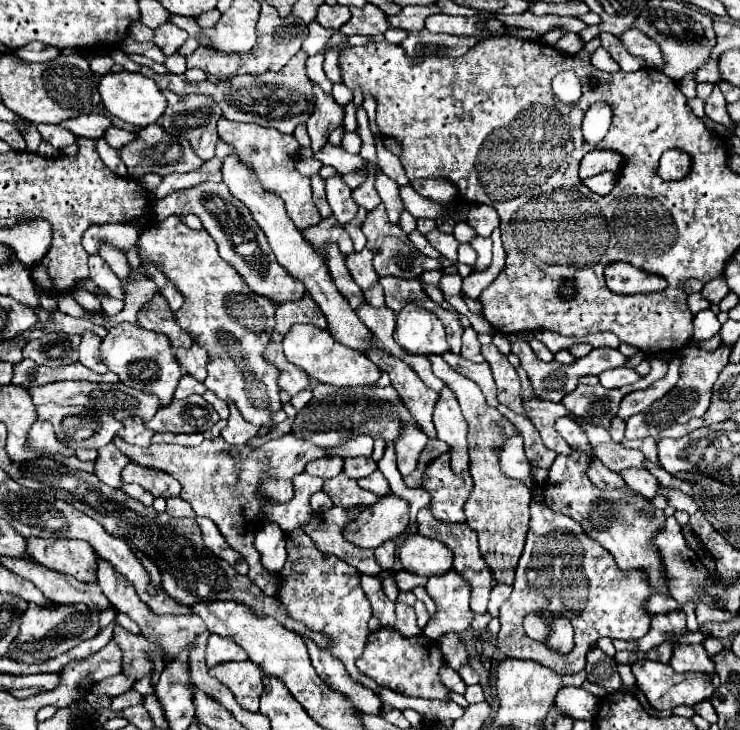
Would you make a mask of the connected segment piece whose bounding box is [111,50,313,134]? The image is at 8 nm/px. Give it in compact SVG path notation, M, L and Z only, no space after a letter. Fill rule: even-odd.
M121 50L113 52L111 58L121 64L125 70L133 70L133 72L141 72L143 76L155 80L155 84L159 86L159 90L171 90L177 96L187 96L187 94L201 94L201 96L211 96L217 106L223 110L223 116L227 120L233 122L253 122L259 126L269 126L269 128L277 128L283 134L293 134L295 126L301 122L307 122L307 118L313 112L313 92L311 92L311 80L305 74L305 60L307 54L305 52L297 52L289 64L279 70L279 72L269 72L265 74L265 78L253 78L251 74L245 76L235 76L235 80L221 80L221 82L189 82L185 78L185 74L155 74L151 68L139 66L135 62L131 62ZM279 88L287 88L293 90L297 94L275 94L275 90Z

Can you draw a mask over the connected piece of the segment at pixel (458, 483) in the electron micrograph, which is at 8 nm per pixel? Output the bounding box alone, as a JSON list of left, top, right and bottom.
[423,454,473,522]

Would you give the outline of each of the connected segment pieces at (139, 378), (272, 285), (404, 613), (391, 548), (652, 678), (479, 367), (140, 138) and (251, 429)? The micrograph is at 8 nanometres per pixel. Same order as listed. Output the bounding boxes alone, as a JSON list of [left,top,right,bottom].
[[99,322,181,406],[151,182,305,304],[395,602,421,636],[375,540,395,572],[631,658,715,710],[441,352,497,408],[119,124,203,178],[221,400,259,444]]

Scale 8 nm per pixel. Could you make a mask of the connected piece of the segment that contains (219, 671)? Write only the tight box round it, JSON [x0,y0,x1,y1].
[209,660,265,712]

